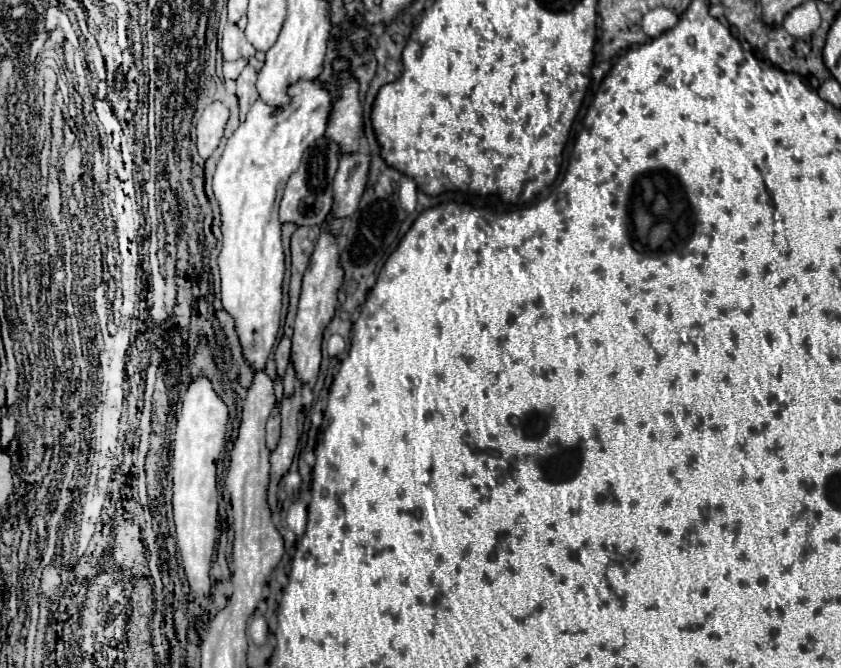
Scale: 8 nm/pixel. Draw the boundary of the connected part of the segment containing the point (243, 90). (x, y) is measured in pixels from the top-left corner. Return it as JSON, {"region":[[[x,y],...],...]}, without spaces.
{"region":[[[246,66],[236,80],[236,96],[240,100],[240,120],[246,118],[246,112],[260,96],[256,90],[256,78],[258,78],[258,70],[254,66]]]}

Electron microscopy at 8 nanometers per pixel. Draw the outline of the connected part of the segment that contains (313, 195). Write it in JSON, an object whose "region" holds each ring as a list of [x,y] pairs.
{"region":[[[320,138],[302,156],[300,168],[290,176],[282,202],[280,202],[280,222],[294,222],[296,226],[314,226],[332,210],[332,180],[336,176],[340,162],[340,146],[328,138]]]}

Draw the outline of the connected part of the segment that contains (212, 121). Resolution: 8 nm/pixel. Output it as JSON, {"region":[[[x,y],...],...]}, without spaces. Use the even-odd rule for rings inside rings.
{"region":[[[212,102],[206,106],[198,120],[198,152],[206,160],[218,148],[228,122],[228,108],[222,102]]]}

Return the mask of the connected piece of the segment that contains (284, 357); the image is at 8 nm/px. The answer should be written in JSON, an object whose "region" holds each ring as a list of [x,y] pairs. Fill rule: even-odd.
{"region":[[[282,338],[278,348],[276,348],[276,366],[278,366],[278,376],[284,376],[284,370],[286,370],[286,364],[288,364],[288,358],[290,358],[290,338]]]}

